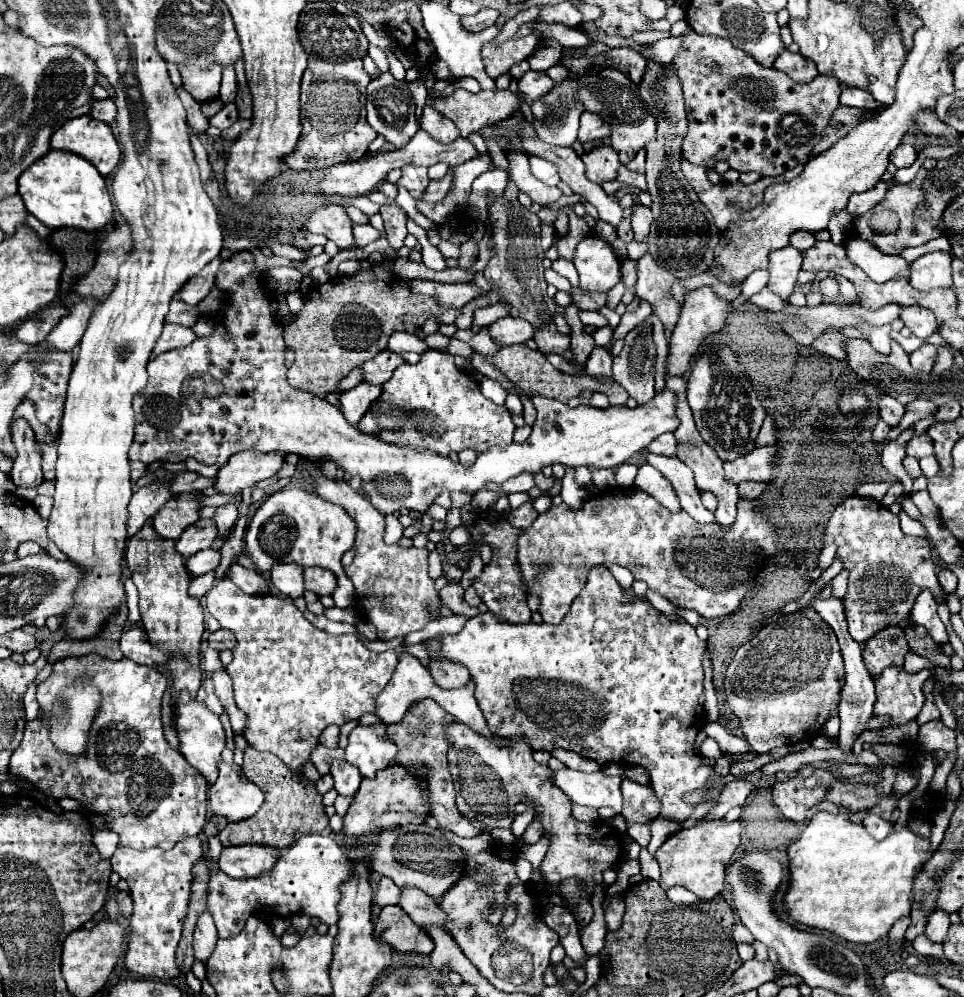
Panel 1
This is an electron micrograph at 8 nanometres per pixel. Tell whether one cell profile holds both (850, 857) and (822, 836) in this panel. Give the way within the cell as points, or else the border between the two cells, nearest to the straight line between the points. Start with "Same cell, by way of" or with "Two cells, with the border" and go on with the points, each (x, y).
Same cell, by way of (836, 848)

